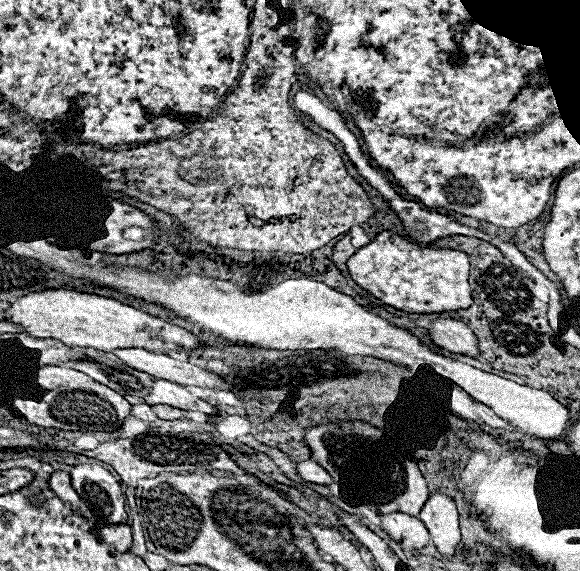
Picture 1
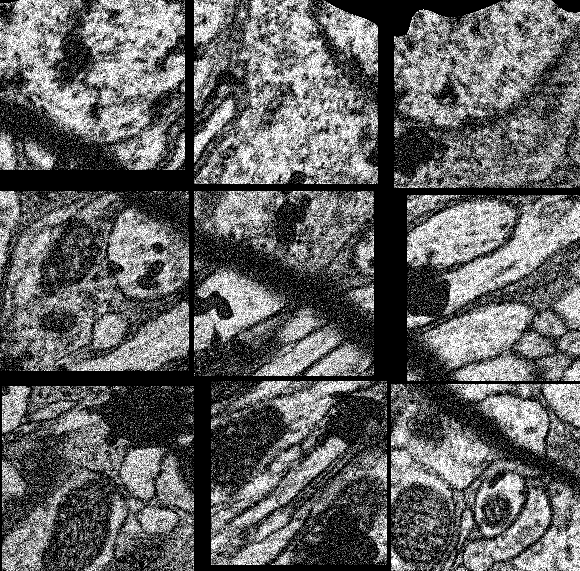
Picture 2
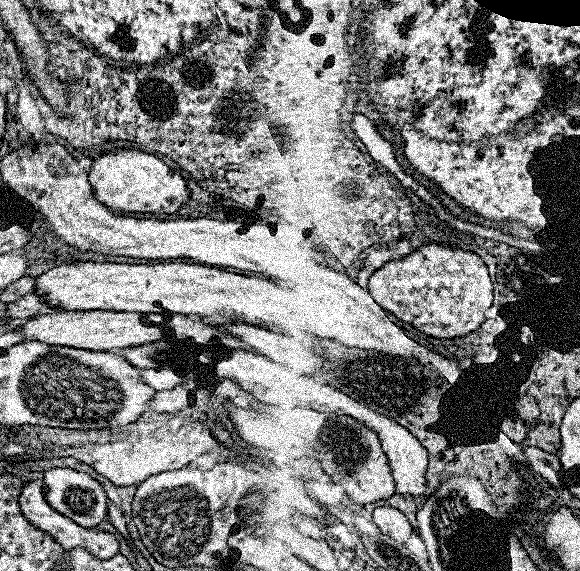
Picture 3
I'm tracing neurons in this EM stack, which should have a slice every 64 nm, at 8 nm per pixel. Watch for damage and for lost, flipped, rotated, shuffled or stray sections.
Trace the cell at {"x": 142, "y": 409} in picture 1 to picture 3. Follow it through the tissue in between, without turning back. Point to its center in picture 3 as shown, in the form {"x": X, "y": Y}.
{"x": 167, "y": 402}

